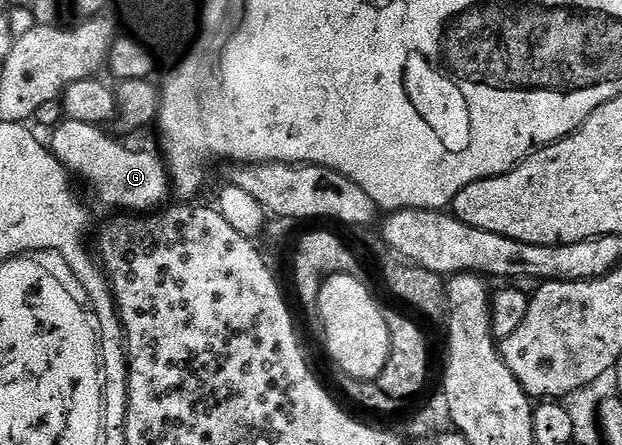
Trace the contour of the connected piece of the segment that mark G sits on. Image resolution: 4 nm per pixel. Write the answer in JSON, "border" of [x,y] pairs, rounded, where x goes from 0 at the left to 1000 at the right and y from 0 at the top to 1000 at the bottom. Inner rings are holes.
{"border":[[[103,267],[80,306],[84,346],[105,371],[116,398],[127,402],[129,396],[153,429],[162,456],[185,467],[178,472],[236,481],[270,456],[268,438],[278,431],[278,407],[267,366],[254,348],[249,353],[243,342],[209,342],[195,317],[183,315],[172,292],[143,274]]]}

